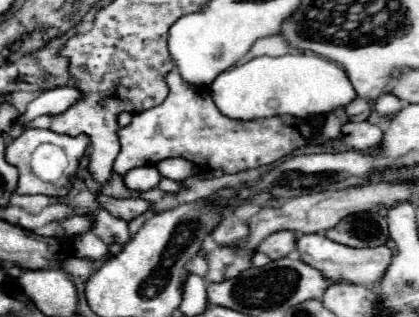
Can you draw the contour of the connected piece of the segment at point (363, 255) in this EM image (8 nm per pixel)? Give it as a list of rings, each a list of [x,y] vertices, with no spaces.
[[[302,234],[296,240],[298,244],[298,252],[302,256],[302,262],[306,262],[308,266],[314,266],[326,280],[338,284],[338,282],[348,282],[348,284],[362,284],[362,286],[370,286],[380,282],[382,274],[386,274],[394,250],[390,250],[388,246],[376,246],[376,248],[352,248],[352,246],[344,246],[338,244],[326,236],[320,234]]]

